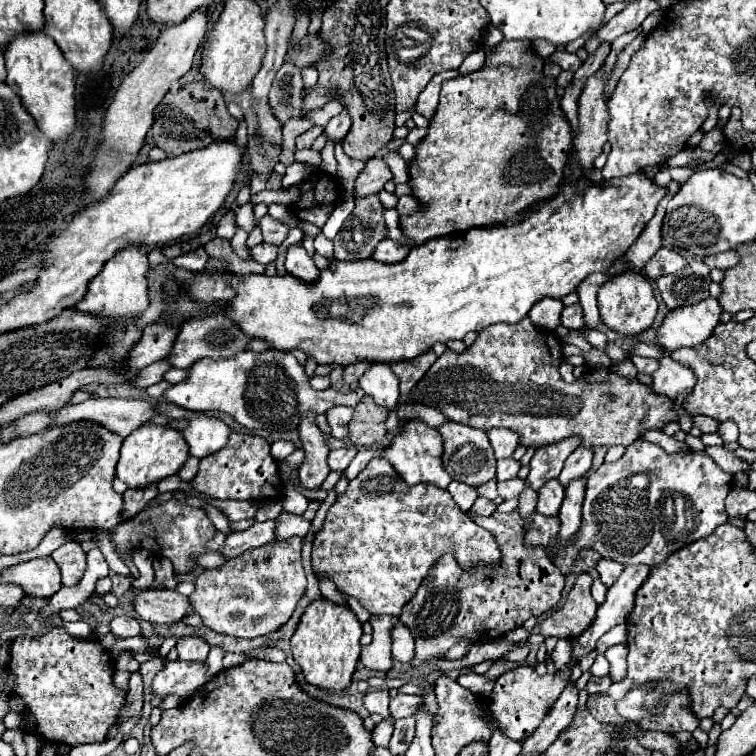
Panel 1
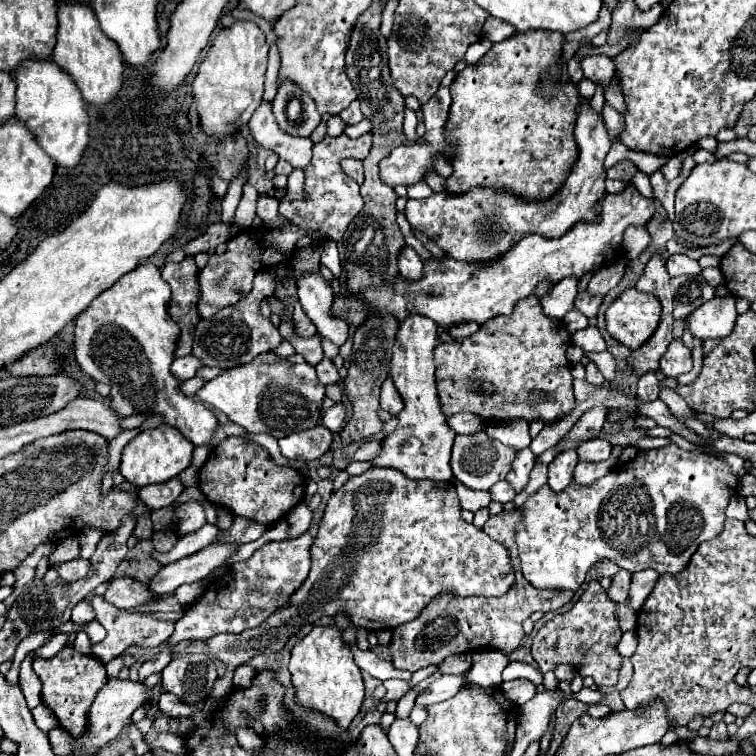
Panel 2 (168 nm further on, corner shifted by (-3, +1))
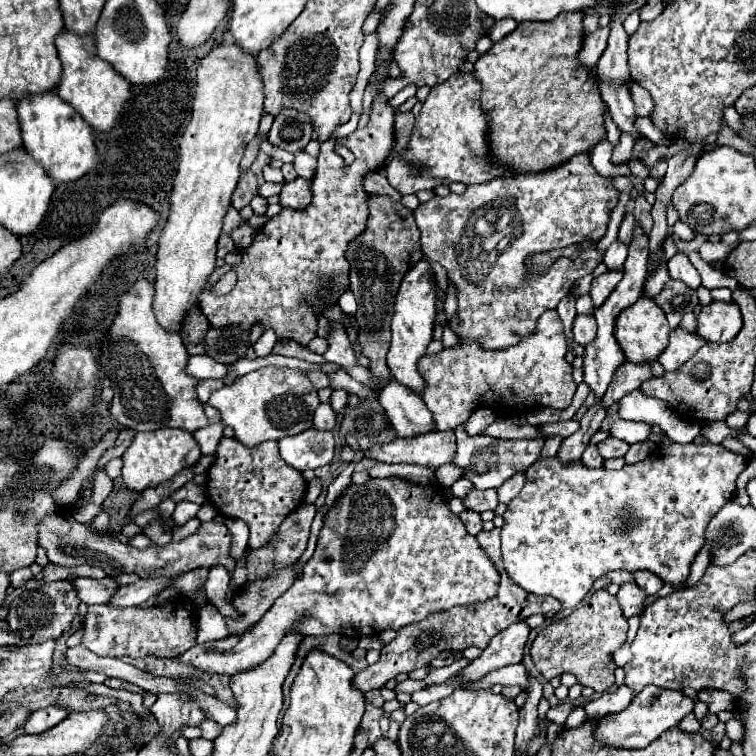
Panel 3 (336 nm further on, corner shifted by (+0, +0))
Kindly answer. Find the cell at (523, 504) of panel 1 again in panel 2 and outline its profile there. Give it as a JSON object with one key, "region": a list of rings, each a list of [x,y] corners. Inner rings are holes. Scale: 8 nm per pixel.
{"region":[[[536,463],[534,469],[532,469],[532,473],[530,473],[528,487],[526,487],[520,495],[514,497],[513,503],[515,506],[521,507],[524,504],[524,501],[526,501],[532,493],[536,493],[536,489],[540,489],[540,485],[546,483],[546,479],[548,479],[548,465],[544,465],[544,463]]]}

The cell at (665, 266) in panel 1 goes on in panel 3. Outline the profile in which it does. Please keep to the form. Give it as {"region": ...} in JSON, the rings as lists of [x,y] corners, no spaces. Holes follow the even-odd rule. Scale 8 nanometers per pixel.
{"region":[[[675,254],[669,262],[669,276],[673,280],[681,280],[685,282],[689,288],[699,288],[701,286],[701,276],[697,272],[697,268],[689,262],[687,254]]]}

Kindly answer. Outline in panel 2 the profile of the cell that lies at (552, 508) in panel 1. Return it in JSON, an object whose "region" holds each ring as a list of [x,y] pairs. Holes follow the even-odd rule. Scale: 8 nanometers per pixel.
{"region":[[[576,449],[562,451],[550,465],[548,465],[548,485],[558,493],[562,491],[574,477],[574,467],[578,463]]]}

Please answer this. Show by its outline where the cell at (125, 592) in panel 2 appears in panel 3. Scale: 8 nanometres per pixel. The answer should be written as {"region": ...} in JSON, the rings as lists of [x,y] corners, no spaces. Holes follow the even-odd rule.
{"region":[[[75,576],[73,584],[77,590],[77,596],[85,604],[109,604],[109,598],[113,598],[113,594],[121,588],[117,578],[113,578],[113,576],[105,576],[101,580]]]}

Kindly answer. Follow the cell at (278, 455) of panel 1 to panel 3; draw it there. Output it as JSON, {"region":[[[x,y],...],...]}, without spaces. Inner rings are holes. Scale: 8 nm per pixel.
{"region":[[[309,428],[301,434],[279,440],[281,458],[297,470],[315,470],[333,460],[333,432]]]}

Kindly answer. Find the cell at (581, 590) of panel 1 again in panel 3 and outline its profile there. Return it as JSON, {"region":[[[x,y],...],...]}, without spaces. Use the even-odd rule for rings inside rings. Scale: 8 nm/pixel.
{"region":[[[605,588],[593,592],[587,604],[579,606],[573,614],[539,630],[531,644],[531,660],[545,680],[553,680],[563,672],[577,676],[577,682],[591,686],[595,692],[605,692],[615,684],[613,652],[627,640],[627,618],[623,616],[617,598]]]}

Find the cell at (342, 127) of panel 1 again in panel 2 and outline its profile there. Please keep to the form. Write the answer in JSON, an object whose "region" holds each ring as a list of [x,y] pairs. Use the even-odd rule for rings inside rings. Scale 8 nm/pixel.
{"region":[[[352,101],[352,105],[348,109],[344,109],[344,113],[340,113],[340,117],[348,123],[348,125],[354,125],[354,123],[360,123],[364,119],[362,111],[360,111],[360,103],[358,101]]]}

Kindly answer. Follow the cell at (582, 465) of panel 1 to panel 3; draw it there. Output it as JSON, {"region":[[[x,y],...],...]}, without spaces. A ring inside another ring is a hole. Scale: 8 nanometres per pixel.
{"region":[[[609,436],[607,440],[603,440],[603,442],[597,444],[597,450],[599,450],[599,454],[601,454],[605,460],[607,460],[607,458],[619,458],[619,456],[625,456],[625,452],[629,450],[629,444],[623,442],[623,440],[619,440],[619,438]]]}

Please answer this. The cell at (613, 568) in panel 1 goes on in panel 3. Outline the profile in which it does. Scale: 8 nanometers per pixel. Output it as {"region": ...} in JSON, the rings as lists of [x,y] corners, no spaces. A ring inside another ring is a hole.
{"region":[[[633,582],[621,584],[619,594],[617,594],[617,600],[619,600],[619,606],[621,606],[625,618],[641,614],[645,598],[647,598],[647,594],[637,584],[633,584]]]}

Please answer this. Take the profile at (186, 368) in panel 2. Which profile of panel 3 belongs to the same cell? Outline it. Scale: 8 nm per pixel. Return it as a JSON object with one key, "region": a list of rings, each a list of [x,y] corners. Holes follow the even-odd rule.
{"region":[[[189,356],[189,362],[187,362],[187,372],[193,376],[193,378],[223,378],[225,372],[227,372],[227,366],[225,364],[219,364],[215,360],[211,360],[209,356]]]}

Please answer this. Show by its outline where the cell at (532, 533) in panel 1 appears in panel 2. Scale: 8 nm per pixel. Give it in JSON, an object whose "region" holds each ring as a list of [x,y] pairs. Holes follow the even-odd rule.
{"region":[[[674,443],[660,449],[638,451],[634,461],[610,471],[606,477],[588,487],[570,481],[568,489],[554,493],[548,485],[542,485],[524,501],[522,517],[514,529],[514,541],[522,561],[522,575],[538,589],[570,591],[576,591],[584,583],[588,569],[604,559],[630,573],[654,569],[660,575],[676,575],[688,567],[690,557],[702,541],[708,541],[722,531],[726,521],[724,509],[730,497],[736,493],[736,487],[738,477],[732,473],[726,461],[702,451],[684,451]]]}

